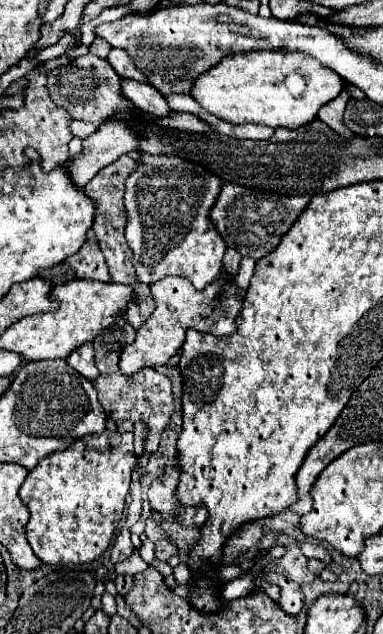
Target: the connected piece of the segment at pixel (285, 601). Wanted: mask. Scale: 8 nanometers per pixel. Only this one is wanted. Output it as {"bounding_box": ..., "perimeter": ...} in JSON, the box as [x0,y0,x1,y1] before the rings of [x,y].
{"bounding_box":[278,577,304,615],"perimeter":[[[280,577],[280,589],[282,589],[282,595],[278,599],[278,605],[290,613],[290,615],[298,615],[302,605],[304,605],[304,595],[300,591],[300,587],[290,579],[290,577]]]}

